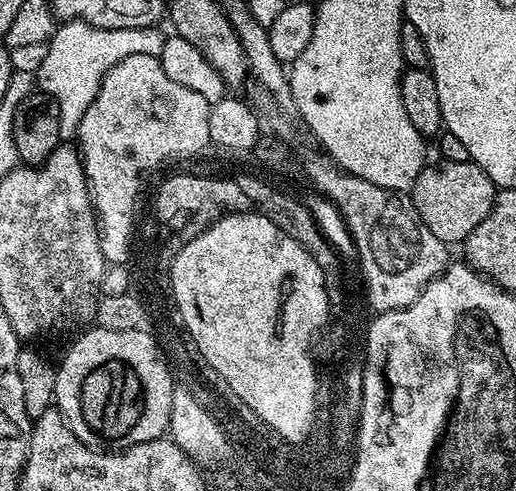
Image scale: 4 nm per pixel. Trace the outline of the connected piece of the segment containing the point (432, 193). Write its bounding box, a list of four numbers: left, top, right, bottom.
[412,159,496,243]

